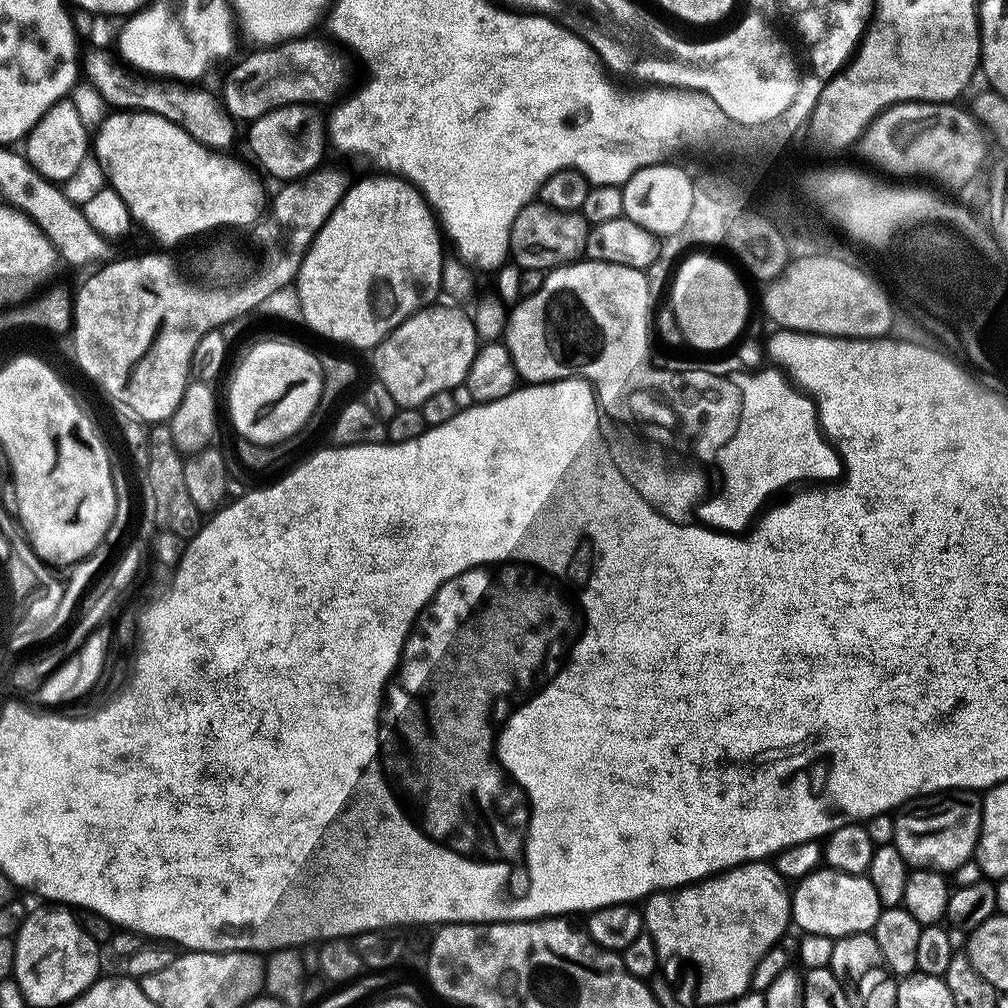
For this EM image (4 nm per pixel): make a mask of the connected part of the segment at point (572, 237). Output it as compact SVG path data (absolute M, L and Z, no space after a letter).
M533 202L520 211L518 218L514 218L508 251L511 259L520 263L521 269L551 270L561 268L563 264L575 264L584 256L589 227L579 212L558 212L544 204Z

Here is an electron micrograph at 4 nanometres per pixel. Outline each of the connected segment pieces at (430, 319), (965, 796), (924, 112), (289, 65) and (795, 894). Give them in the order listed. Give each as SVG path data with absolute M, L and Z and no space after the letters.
M429 306L414 313L409 320L402 321L382 343L376 345L372 356L372 368L375 379L390 390L394 402L401 408L419 408L426 398L439 392L450 392L454 386L465 383L470 370L470 362L474 362L474 354L478 347L478 337L472 317L467 311L459 312L456 308L436 308Z
M948 790L943 794L933 794L917 799L909 803L896 816L892 843L895 844L898 854L902 854L902 858L912 868L932 868L936 872L952 874L956 868L973 859L976 844L980 840L981 807L981 797L972 790Z
M912 100L909 104L891 104L872 119L872 125L864 131L862 145L864 156L872 164L881 168L881 173L889 172L892 178L924 178L933 176L937 185L945 184L948 188L960 188L968 184L980 172L984 164L984 155L988 152L989 137L985 129L975 120L971 111L964 112L952 102L930 104Z
M310 38L285 40L282 44L260 46L240 60L224 80L224 111L236 122L251 122L287 104L307 105L308 100L326 100L338 80L338 68L330 53Z
M821 866L808 876L795 881L790 892L792 898L791 923L801 928L801 933L810 936L839 938L850 934L871 932L878 922L882 905L878 890L868 881L867 875L855 876Z

